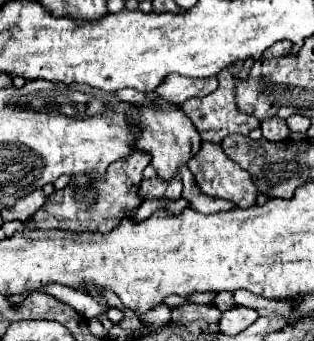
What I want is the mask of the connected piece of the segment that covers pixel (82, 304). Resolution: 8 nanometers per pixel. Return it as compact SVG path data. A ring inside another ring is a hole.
M49 283L47 287L43 287L43 293L47 293L47 295L53 295L53 297L57 297L59 301L63 301L63 303L67 303L67 305L71 305L71 307L75 307L83 317L95 317L95 315L101 315L101 313L105 313L107 309L99 303L99 301L95 301L93 297L89 297L89 295L85 295L85 293L81 293L81 291L75 291L75 289L71 289L71 287L65 287L65 285L59 285L59 283Z

